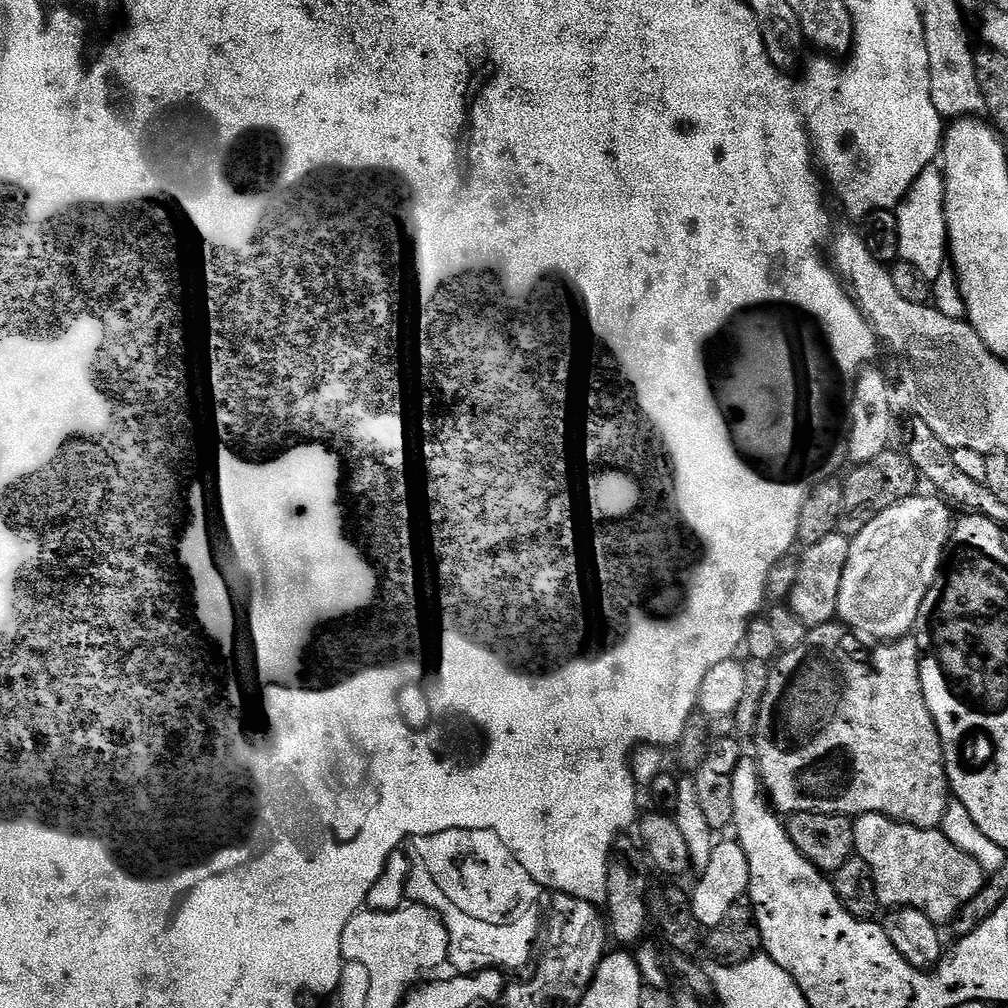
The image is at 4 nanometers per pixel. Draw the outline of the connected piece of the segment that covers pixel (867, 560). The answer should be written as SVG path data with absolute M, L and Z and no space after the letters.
M917 494L890 506L890 510L882 510L878 518L859 525L858 531L851 537L852 545L846 570L842 574L836 614L841 625L869 636L872 642L891 642L909 635L917 627L926 594L937 587L950 548L954 515L953 509L939 495L931 495Z

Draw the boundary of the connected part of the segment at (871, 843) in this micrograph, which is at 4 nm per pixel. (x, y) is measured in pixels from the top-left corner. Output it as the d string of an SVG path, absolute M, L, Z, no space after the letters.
M865 812L855 817L852 829L854 830L854 842L856 843L855 855L861 856L870 866L872 877L878 890L878 902L888 910L898 908L913 908L926 918L930 918L936 925L944 926L944 923L955 921L962 906L982 890L986 873L982 865L970 854L958 850L950 838L946 838L943 831L935 828L915 828L909 824L902 824L898 820L892 820L882 814L870 814Z

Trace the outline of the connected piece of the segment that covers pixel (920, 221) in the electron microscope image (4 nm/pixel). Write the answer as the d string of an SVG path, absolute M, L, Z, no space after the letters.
M933 162L930 166L926 166L926 170L922 170L922 174L918 174L918 178L914 178L914 182L908 187L908 193L895 209L900 239L899 259L918 269L929 282L938 278L950 252L948 227L944 217L945 198L944 170L939 163Z

